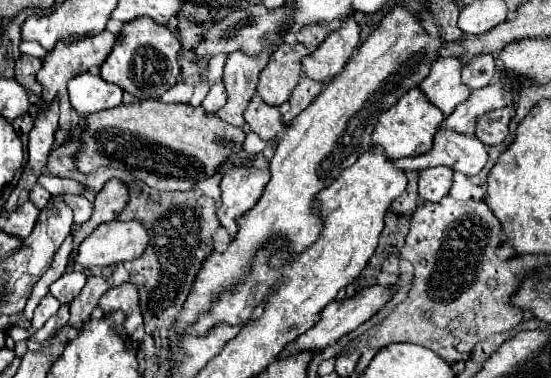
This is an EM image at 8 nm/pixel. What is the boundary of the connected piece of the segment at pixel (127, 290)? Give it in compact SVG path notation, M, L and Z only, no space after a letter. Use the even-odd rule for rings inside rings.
M124 283L120 287L112 287L110 291L106 291L100 297L98 307L104 311L104 315L110 315L114 311L122 311L126 315L126 321L124 321L126 335L132 335L138 329L138 325L142 325L142 313L140 313L136 285Z

